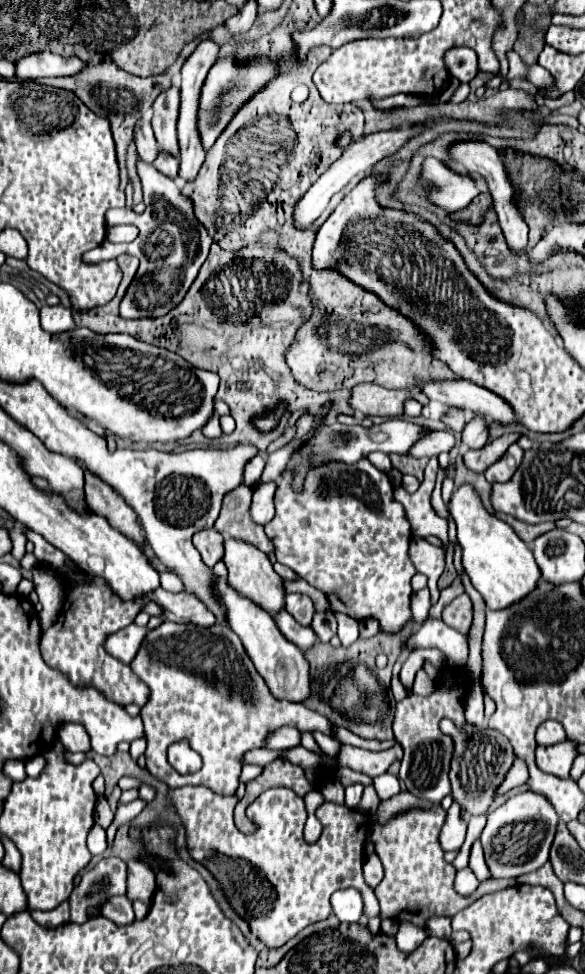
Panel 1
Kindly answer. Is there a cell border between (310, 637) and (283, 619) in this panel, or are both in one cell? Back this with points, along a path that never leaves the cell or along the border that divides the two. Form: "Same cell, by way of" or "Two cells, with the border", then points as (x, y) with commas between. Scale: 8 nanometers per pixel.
Same cell, by way of (293, 636)

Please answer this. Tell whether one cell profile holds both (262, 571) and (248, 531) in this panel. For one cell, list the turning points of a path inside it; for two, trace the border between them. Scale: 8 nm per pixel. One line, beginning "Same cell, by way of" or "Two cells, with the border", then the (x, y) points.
Two cells, with the border (225, 538), (235, 538), (236, 540), (249, 542), (268, 555)

